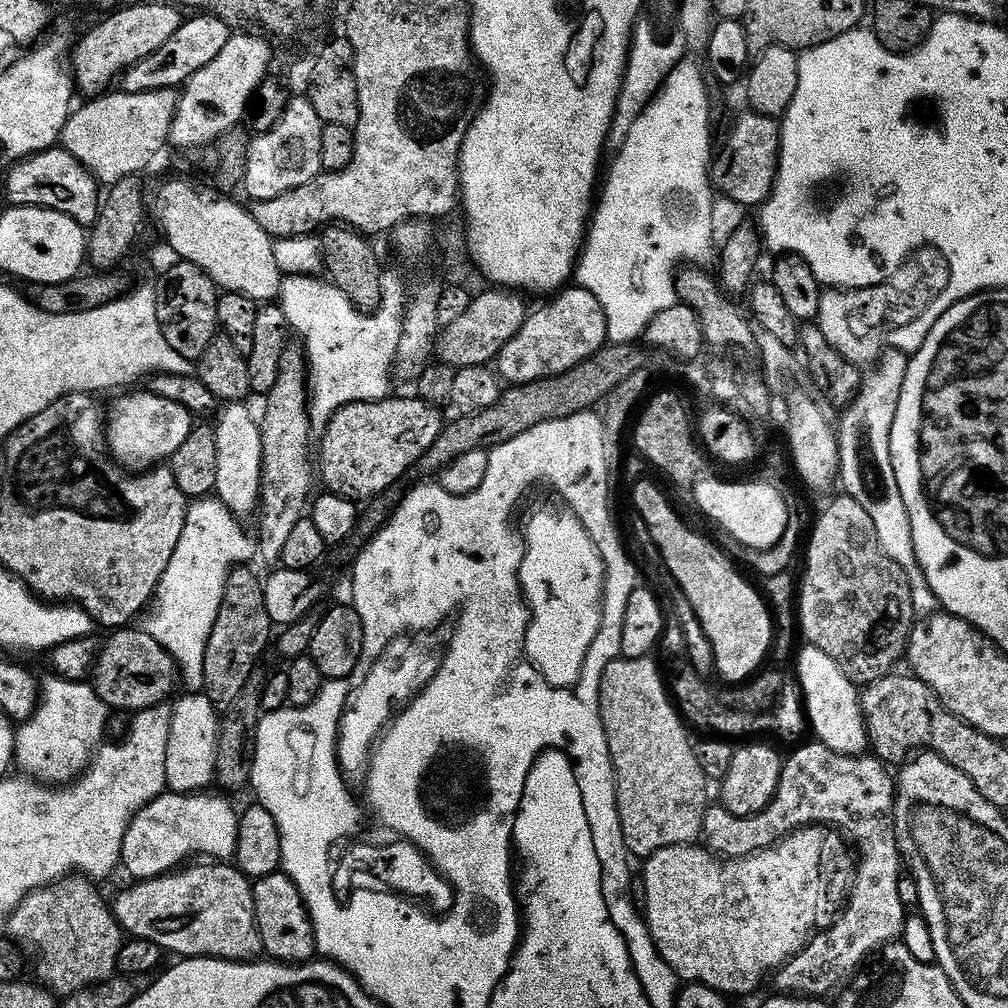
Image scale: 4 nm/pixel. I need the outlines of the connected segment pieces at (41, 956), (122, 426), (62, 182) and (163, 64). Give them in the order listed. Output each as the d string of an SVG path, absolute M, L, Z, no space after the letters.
M65 878L27 892L14 906L6 921L8 939L16 941L29 957L36 959L36 976L53 996L63 998L72 992L101 984L116 972L118 950L122 950L126 933L113 916L109 901L100 897L97 885L88 878Z
M141 390L141 392L128 392L120 396L112 404L112 409L106 412L106 448L111 459L121 469L135 474L143 472L161 462L167 461L169 456L178 450L178 445L190 434L194 426L192 413L186 410L186 406L178 406L178 402L170 402L170 398L156 396L153 392Z
M53 146L41 152L34 152L31 156L16 161L7 171L8 177L4 180L4 196L8 199L9 205L23 206L29 204L35 208L58 210L62 214L74 218L82 226L91 226L94 222L102 199L101 185L96 177L91 172L87 172L78 160L62 146Z
M196 14L193 20L185 19L174 30L174 34L154 54L146 54L137 64L125 68L122 73L123 91L126 92L145 92L155 88L175 89L183 85L196 70L201 70L212 58L225 46L230 29L227 24L222 23L217 16L207 14Z

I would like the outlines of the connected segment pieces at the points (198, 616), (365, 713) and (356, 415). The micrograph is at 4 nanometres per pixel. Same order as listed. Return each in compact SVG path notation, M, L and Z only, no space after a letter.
M196 498L189 503L178 546L174 546L174 554L170 554L170 562L166 562L166 570L143 617L145 620L142 620L144 631L154 637L175 660L179 679L188 690L204 687L204 651L222 602L228 573L234 566L248 562L254 556L253 537L248 537L236 520L239 519L221 500Z
M410 636L392 640L374 662L374 666L370 666L366 682L362 682L362 686L358 686L346 698L336 731L336 763L340 765L341 772L351 774L369 763L370 749L385 725L393 719L394 709L422 689L436 672L437 657L414 640L417 639Z
M389 394L383 400L363 400L342 406L322 429L318 476L320 472L323 487L357 502L379 497L376 495L386 491L411 464L413 467L434 438L438 438L446 423L440 412L437 405L428 404L415 394Z

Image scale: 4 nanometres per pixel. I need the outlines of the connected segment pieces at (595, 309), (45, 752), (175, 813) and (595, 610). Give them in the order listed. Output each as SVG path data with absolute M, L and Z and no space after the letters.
M565 286L545 300L548 301L541 308L533 307L527 313L521 328L495 356L494 371L505 385L525 384L562 374L595 354L609 339L604 311L590 290Z
M48 674L45 680L38 684L38 703L36 711L15 729L16 737L12 754L14 764L23 775L49 786L63 786L70 780L76 779L82 769L92 759L93 752L101 743L100 735L104 732L104 723L110 716L110 710L98 698L91 683L83 680L67 680L55 674Z
M168 790L141 807L132 816L123 835L121 867L137 880L163 875L192 854L208 854L207 857L218 860L231 859L236 852L239 813L228 799L211 792Z
M562 508L560 512L556 510L538 510L528 521L522 524L522 539L524 541L524 557L520 563L520 589L524 595L524 600L528 604L530 619L528 629L524 635L524 654L529 662L540 672L541 678L548 684L556 688L570 688L576 683L578 674L582 674L582 662L586 662L586 650L590 650L590 642L594 634L598 634L600 625L600 598L604 592L604 559L600 557L600 550L594 546L594 542L586 534L581 522L572 512Z

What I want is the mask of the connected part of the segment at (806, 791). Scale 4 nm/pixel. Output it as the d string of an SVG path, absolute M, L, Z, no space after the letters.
M819 742L800 744L789 756L783 757L780 784L776 787L774 798L762 812L757 812L753 817L732 816L719 802L709 803L705 807L704 821L700 827L703 843L711 851L725 858L747 856L748 853L765 847L764 832L783 833L784 824L841 828L846 835L856 839L856 852L860 855L860 861L856 864L856 877L853 878L852 889L848 892L848 905L841 912L839 909L838 915L831 924L813 932L804 948L798 950L786 963L776 969L774 979L776 979L777 993L809 998L827 997L827 992L835 993L873 953L884 945L893 943L901 935L906 909L898 898L898 880L902 877L902 857L900 848L896 845L896 831L892 821L892 799L896 797L896 785L893 773L891 771L888 773L884 768L887 768L885 761L872 754L838 753L837 750L832 750Z

